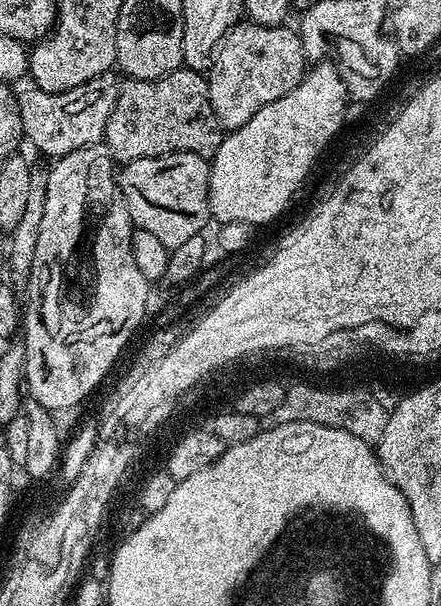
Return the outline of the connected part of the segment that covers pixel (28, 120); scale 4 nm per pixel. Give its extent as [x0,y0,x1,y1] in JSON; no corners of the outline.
[17,72,119,160]

